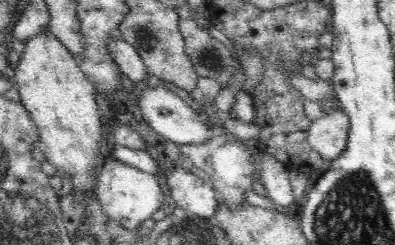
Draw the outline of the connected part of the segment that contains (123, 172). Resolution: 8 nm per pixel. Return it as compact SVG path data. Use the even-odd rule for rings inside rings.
M106 156L98 176L98 200L106 216L114 218L116 222L122 222L128 228L138 228L146 218L152 218L152 214L162 206L164 194L156 180L156 174L146 174L136 166L130 166L112 156Z

